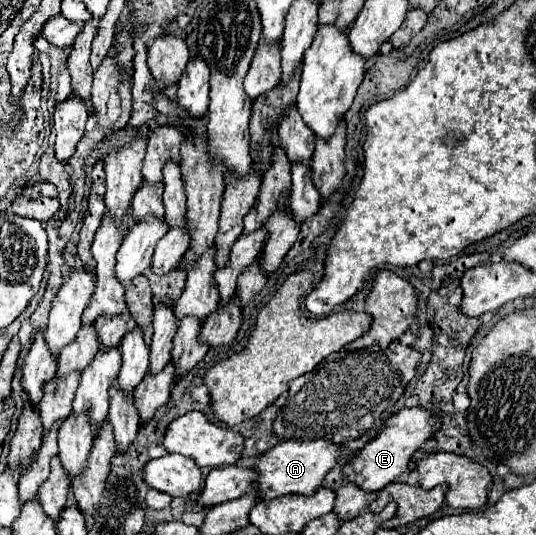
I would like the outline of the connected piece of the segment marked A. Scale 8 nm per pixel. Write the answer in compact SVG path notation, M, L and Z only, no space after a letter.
M311 439L311 441L283 441L275 445L271 451L261 455L255 469L259 471L257 487L261 489L261 499L275 499L289 493L313 495L321 485L325 475L339 463L343 455L343 445L327 443L327 439Z

